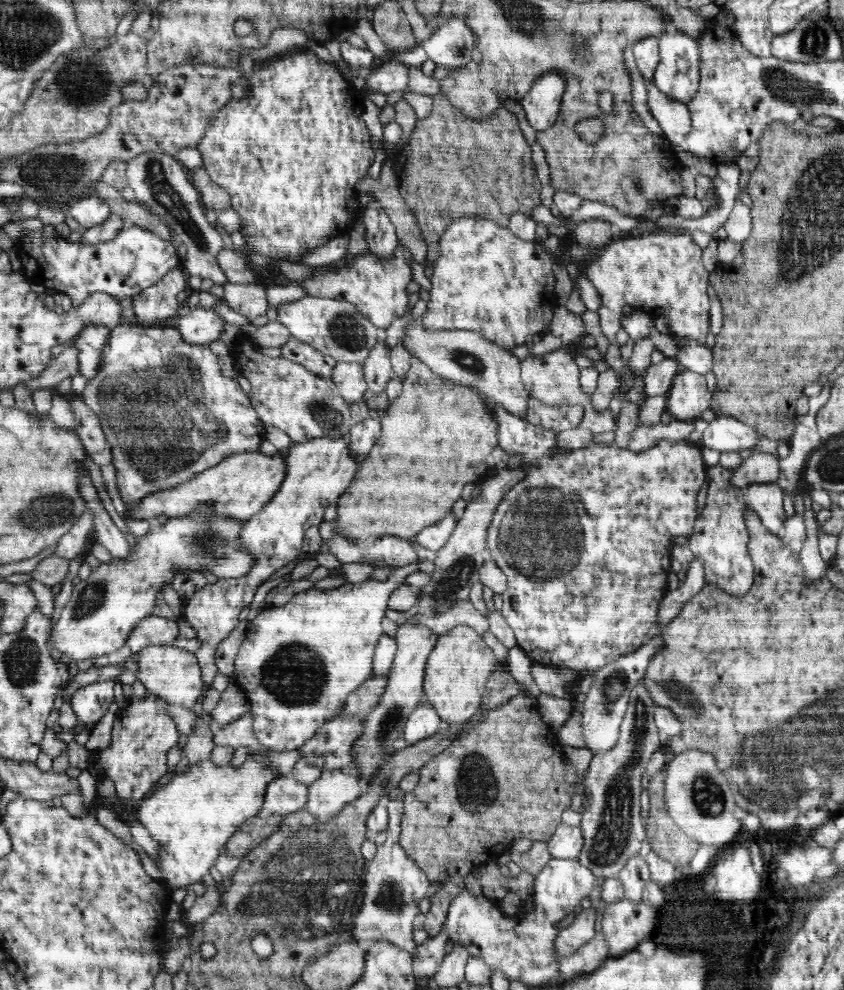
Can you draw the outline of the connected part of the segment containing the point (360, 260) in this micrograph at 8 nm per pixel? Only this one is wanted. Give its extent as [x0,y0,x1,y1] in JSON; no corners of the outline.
[297,242,413,331]

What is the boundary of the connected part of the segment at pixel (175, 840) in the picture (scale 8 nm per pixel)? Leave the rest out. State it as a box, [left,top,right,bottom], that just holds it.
[136,753,278,889]

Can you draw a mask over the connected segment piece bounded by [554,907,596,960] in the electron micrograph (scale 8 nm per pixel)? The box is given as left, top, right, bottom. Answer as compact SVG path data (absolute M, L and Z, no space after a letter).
M593 907L579 911L573 923L563 928L554 940L556 953L560 960L571 956L587 942L594 938L594 922L596 922L596 910Z

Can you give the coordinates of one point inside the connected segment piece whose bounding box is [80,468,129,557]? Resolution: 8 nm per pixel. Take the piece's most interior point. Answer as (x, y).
(105, 532)

